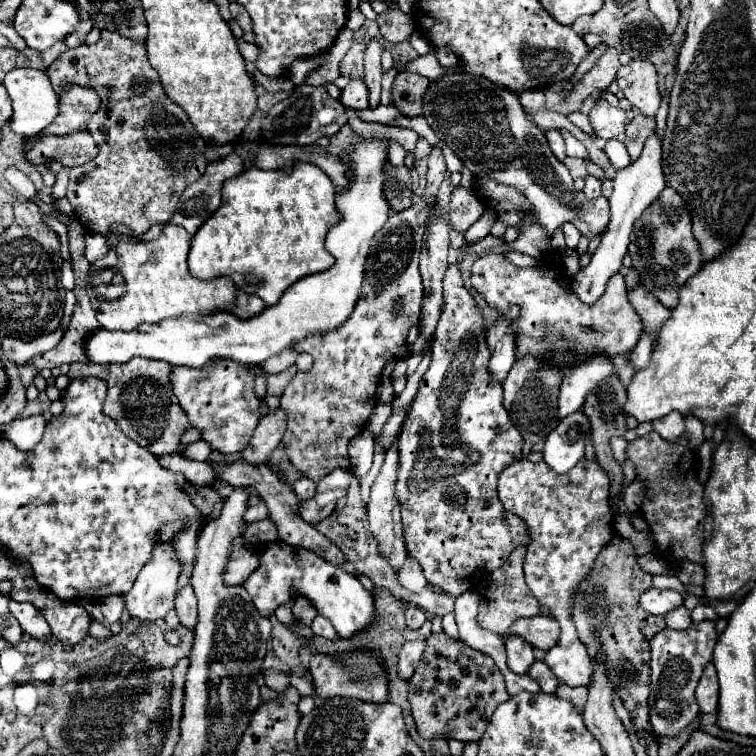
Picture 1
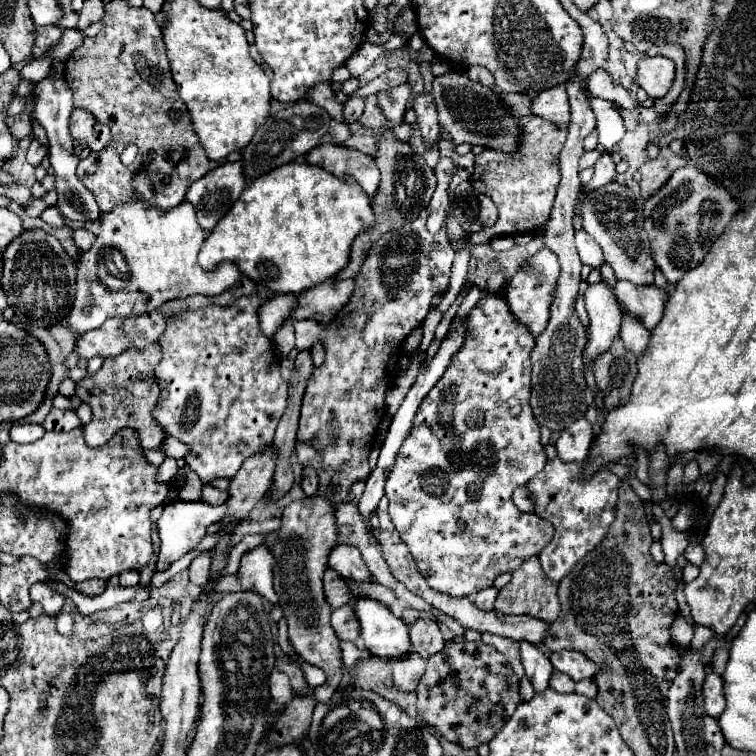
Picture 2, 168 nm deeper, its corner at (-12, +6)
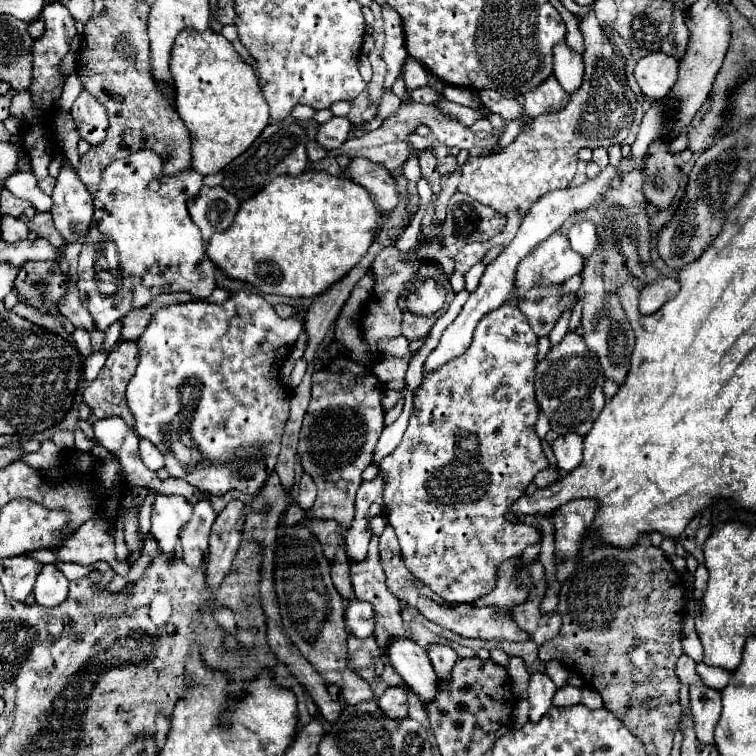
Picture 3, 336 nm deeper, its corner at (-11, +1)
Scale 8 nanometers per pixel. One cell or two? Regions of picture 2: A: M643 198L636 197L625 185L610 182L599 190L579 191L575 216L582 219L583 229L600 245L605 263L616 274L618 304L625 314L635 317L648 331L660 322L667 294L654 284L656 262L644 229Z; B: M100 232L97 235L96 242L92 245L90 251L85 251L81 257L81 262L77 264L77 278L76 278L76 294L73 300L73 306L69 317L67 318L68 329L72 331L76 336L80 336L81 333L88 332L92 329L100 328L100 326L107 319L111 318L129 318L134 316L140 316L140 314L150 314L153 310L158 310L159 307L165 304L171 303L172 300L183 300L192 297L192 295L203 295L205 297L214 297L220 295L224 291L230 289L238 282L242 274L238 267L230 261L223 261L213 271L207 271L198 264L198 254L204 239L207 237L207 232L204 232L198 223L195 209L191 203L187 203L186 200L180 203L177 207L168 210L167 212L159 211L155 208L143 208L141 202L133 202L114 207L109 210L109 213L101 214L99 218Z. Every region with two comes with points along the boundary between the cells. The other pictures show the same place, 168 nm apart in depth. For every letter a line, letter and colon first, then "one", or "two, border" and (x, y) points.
A: two, border (617, 280), (630, 280), (639, 285), (653, 284)
B: one

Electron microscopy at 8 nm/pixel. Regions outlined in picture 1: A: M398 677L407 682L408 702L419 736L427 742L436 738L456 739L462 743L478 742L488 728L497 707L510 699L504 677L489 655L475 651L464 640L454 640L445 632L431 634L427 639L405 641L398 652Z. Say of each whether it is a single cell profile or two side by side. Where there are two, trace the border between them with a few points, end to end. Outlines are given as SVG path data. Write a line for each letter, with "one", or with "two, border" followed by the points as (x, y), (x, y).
A: two, border (425, 639), (423, 652), (411, 677), (406, 681)

